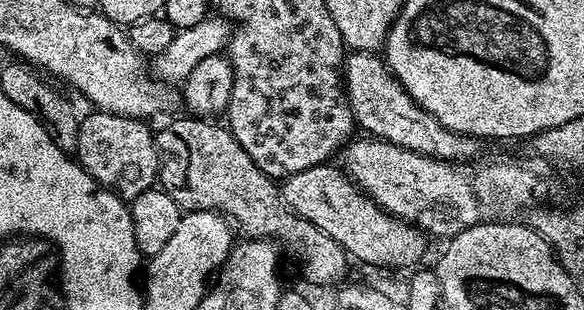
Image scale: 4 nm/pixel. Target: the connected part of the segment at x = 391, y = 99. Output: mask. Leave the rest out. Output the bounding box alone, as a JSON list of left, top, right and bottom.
[343,50,477,164]

